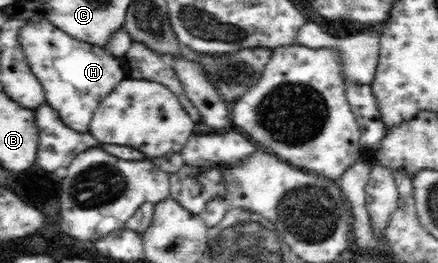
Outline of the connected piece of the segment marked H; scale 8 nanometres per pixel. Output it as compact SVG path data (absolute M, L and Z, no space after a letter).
M43 18L26 21L23 25L20 46L24 46L24 58L42 85L46 105L58 113L68 129L89 133L90 121L99 104L126 77L119 58L104 48L68 36Z

